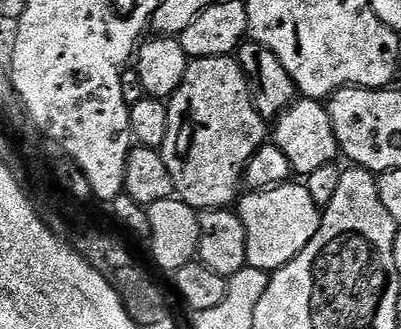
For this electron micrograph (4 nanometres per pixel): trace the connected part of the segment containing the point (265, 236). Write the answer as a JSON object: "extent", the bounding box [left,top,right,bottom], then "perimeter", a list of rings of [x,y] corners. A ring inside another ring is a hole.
{"extent":[239,181,323,273],"perimeter":[[[290,181],[282,187],[271,187],[267,191],[246,196],[246,199],[244,196],[240,200],[239,214],[247,235],[248,266],[254,271],[272,273],[304,256],[321,227],[323,214],[307,187],[300,182]]]}

